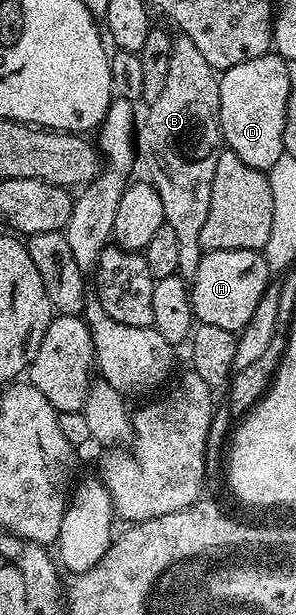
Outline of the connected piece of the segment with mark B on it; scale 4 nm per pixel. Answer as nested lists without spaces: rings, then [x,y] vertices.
[[[178,35],[173,42],[171,66],[167,68],[167,86],[149,105],[149,117],[140,121],[135,132],[135,152],[145,163],[149,171],[148,179],[152,181],[154,190],[163,202],[165,223],[175,230],[179,241],[179,266],[177,275],[187,282],[195,278],[195,270],[199,270],[199,262],[203,249],[199,242],[199,233],[203,231],[203,222],[207,222],[207,210],[211,210],[211,182],[215,182],[215,166],[219,166],[219,154],[223,150],[221,138],[221,99],[219,98],[218,73],[199,54],[199,49],[191,38]]]

